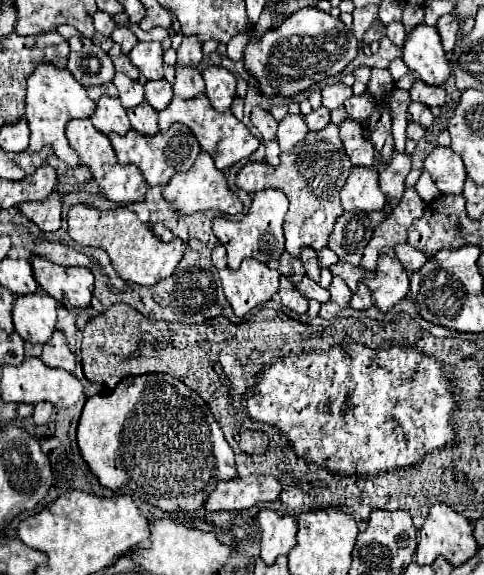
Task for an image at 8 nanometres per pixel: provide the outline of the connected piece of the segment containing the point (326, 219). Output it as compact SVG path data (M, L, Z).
M330 123L320 131L310 131L296 149L290 153L280 153L280 165L272 167L268 163L246 163L238 175L236 185L244 191L262 191L262 189L280 189L286 193L290 201L290 209L284 219L284 237L286 251L292 257L300 255L300 247L308 245L314 251L322 249L328 241L328 235L334 229L336 217L342 213L340 205L340 189L346 183L346 177L352 169L348 155L344 153L344 145L338 135L338 125Z

